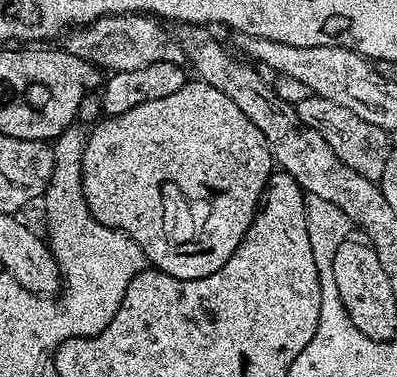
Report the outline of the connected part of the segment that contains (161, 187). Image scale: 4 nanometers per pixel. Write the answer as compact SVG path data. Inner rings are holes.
M189 80L179 92L171 92L171 96L159 96L143 104L135 104L135 108L116 116L102 117L90 130L93 131L88 131L85 150L81 153L81 187L85 202L95 220L99 220L99 224L110 226L112 230L121 230L131 240L135 240L135 244L139 244L139 248L145 254L146 263L165 274L183 280L195 280L219 272L219 268L223 268L223 264L231 260L235 248L239 248L253 215L261 204L261 196L269 184L269 175L275 170L273 154L265 145L263 132L259 132L259 128L255 128L255 124L247 120L245 113L236 106L235 100L223 96L223 92L219 92L219 88L211 84Z

